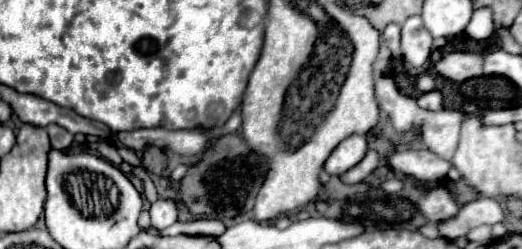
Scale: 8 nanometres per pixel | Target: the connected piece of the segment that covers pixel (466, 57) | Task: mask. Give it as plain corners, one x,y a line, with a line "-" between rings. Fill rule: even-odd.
451,52
435,64
437,72
453,82
463,82
483,74
483,54

